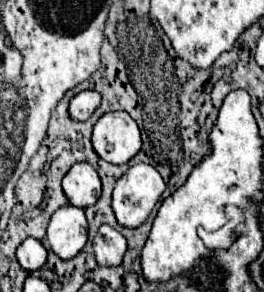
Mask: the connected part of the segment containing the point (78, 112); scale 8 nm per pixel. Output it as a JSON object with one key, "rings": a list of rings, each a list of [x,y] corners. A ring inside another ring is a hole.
{"rings":[[[85,90],[71,98],[69,114],[73,120],[87,120],[101,104],[101,94],[97,90]]]}

